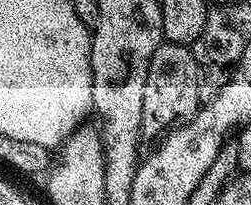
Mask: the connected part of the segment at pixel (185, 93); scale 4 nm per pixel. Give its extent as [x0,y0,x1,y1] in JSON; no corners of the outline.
[141,42,200,140]

